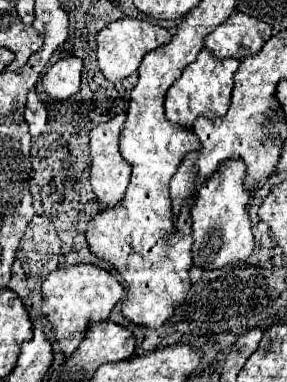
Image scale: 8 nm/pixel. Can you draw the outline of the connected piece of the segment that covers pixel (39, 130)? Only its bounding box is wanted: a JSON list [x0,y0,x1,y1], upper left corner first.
[25,90,47,138]

